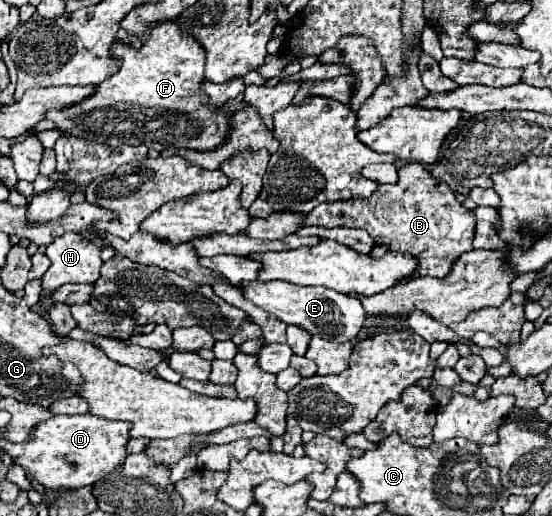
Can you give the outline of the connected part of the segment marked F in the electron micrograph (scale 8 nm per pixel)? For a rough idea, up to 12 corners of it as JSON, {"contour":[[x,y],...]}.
{"contour":[[176,23],[50,109],[62,137],[210,151],[228,113],[200,89],[204,51]]}

